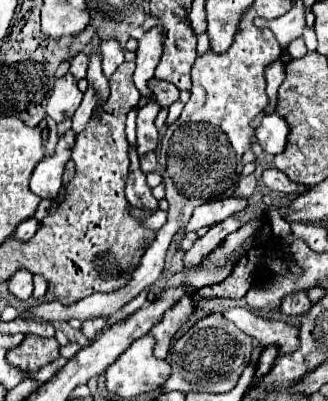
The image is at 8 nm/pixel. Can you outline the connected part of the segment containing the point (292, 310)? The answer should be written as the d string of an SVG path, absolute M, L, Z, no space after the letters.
M307 291L303 293L293 293L283 299L281 313L283 315L305 315L307 309L311 309L311 301L307 299Z

